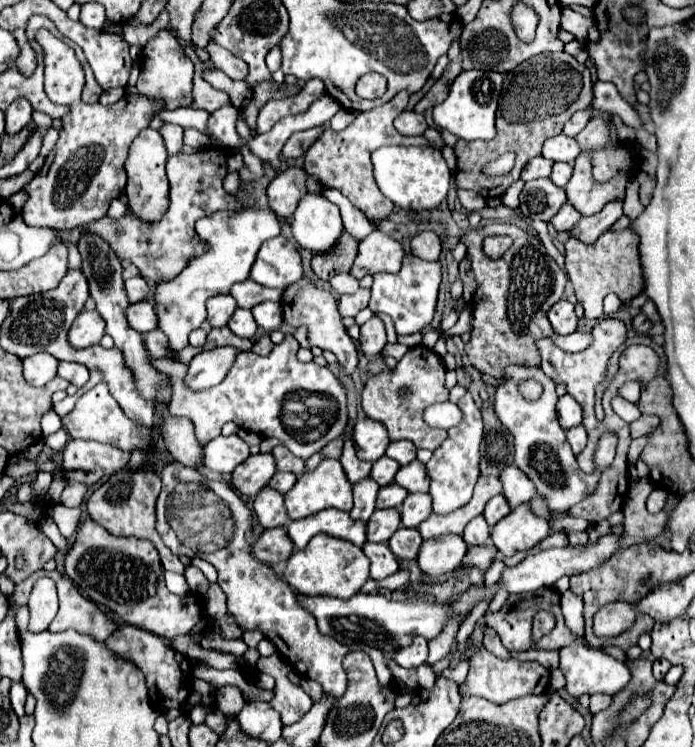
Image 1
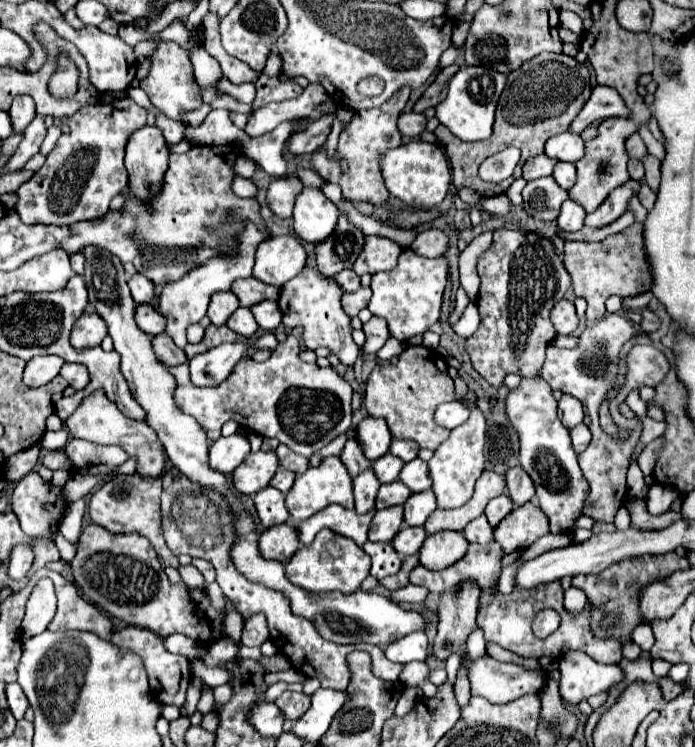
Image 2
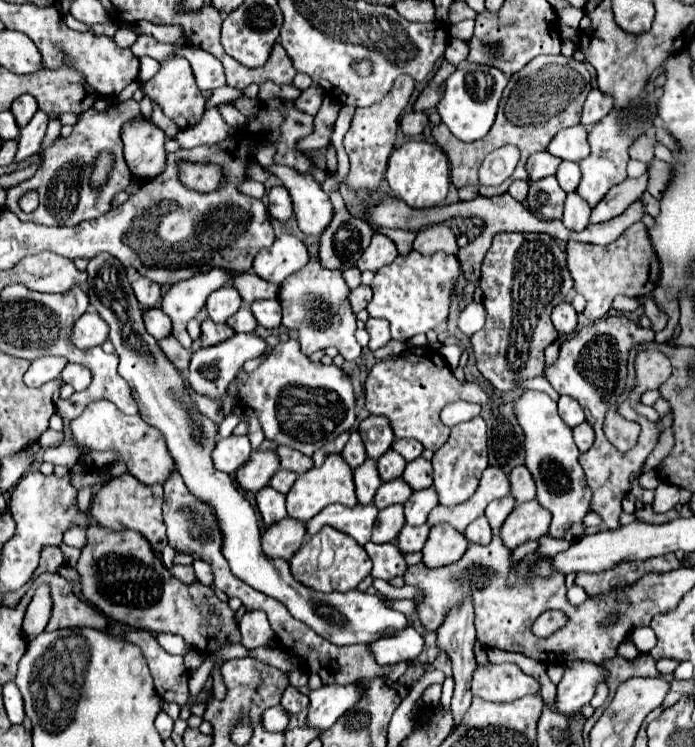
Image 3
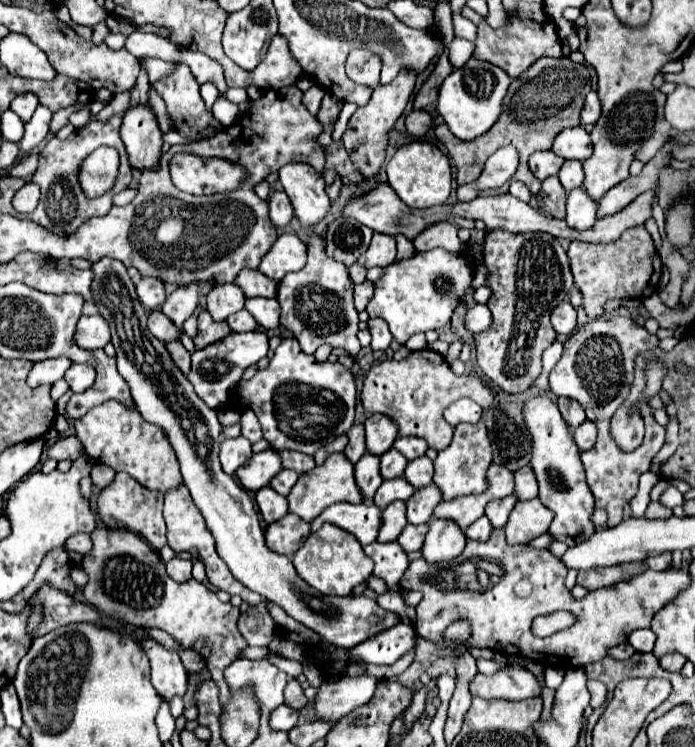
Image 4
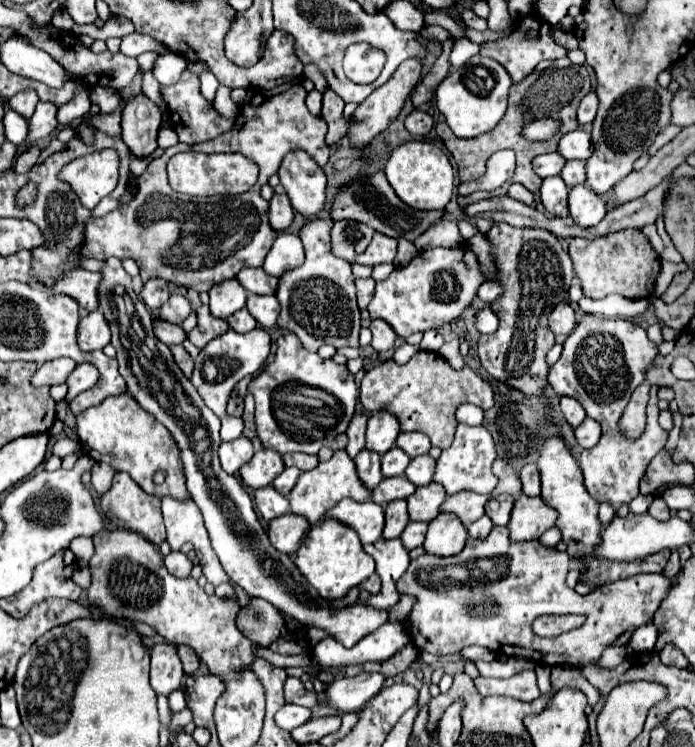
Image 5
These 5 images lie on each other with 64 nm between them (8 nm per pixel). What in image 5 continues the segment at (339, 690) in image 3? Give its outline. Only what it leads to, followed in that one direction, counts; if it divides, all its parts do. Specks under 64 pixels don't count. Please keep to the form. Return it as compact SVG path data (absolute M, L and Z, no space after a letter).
M358 674L352 678L338 678L324 690L322 704L338 712L358 712L384 686L382 674Z

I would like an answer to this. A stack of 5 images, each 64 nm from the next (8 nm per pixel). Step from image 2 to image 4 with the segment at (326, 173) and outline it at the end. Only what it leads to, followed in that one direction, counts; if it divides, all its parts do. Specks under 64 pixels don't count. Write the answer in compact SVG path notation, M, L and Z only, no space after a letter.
M400 72L390 84L386 86L376 86L376 92L372 94L372 100L354 112L354 116L348 122L348 130L344 132L344 148L350 154L354 168L362 174L362 178L372 180L378 176L378 170L386 158L386 146L388 146L388 134L394 128L396 120L400 118L400 110L406 108L410 94L416 84L416 74L414 72Z

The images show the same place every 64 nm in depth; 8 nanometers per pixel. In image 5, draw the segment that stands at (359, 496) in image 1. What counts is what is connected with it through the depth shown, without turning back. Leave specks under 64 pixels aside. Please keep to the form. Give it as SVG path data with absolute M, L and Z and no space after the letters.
M362 450L356 460L356 470L358 470L358 478L362 480L362 484L372 492L380 480L382 480L382 472L380 472L380 456L376 452L370 450Z

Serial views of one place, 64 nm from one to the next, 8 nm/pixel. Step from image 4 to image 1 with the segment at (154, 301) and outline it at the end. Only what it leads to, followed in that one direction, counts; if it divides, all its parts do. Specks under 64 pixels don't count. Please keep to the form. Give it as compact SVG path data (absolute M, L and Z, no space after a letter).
M142 276L128 278L128 280L124 282L124 288L126 288L126 294L128 294L128 300L130 300L130 302L146 300L146 298L148 298L148 294L150 294L148 282L146 282Z

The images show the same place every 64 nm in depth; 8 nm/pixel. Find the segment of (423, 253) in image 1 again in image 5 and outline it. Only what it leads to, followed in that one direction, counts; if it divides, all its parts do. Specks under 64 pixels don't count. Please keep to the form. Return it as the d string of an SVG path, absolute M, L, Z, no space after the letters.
M440 220L436 224L432 224L420 238L416 238L416 248L418 250L430 250L436 246L442 248L458 248L464 244L456 222L452 220Z

